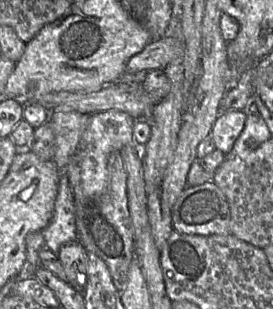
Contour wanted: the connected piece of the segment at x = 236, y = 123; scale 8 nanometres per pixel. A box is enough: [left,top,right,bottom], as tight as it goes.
[210,110,246,154]

